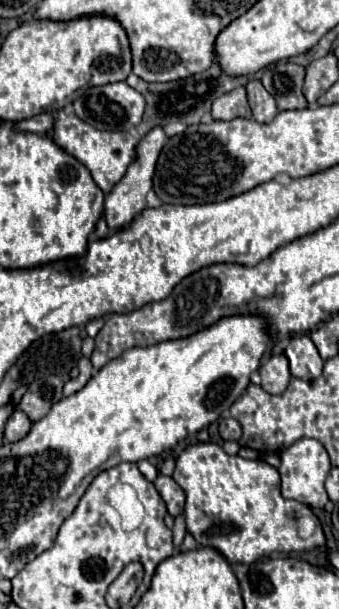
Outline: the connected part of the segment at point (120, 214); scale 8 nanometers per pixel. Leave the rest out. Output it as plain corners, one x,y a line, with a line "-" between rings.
154,126
136,146
136,158
134,162
128,166
124,178
106,194
106,202
104,202
104,218
110,226
110,230
118,230
122,228
124,224
130,224
144,208
146,208
146,194
150,192
152,188
152,172
154,172
154,166
156,166
156,160
158,160
158,154
162,150
166,142
166,134
164,134
164,128
162,126

